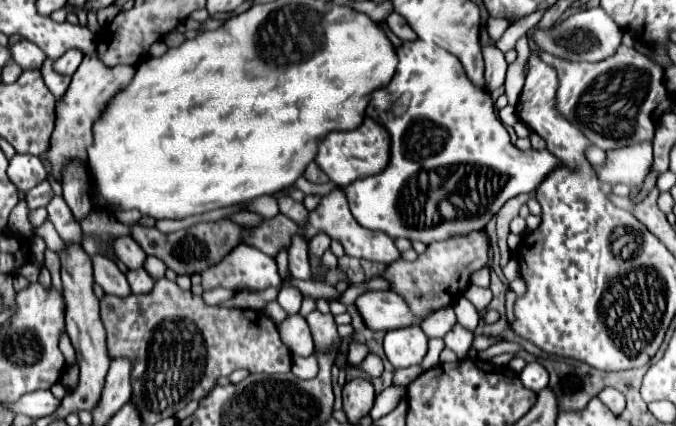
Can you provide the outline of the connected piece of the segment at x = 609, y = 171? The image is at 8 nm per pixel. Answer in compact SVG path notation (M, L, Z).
M638 143L616 151L606 151L604 165L594 165L600 181L610 185L626 183L628 187L642 187L652 169L652 143Z

